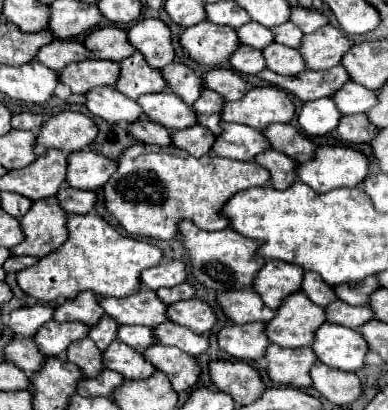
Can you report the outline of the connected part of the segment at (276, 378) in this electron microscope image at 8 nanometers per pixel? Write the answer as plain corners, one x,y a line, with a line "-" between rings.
269,344
265,350
265,372
275,384
287,384
295,388
311,386
307,370
317,362
311,348
281,348

